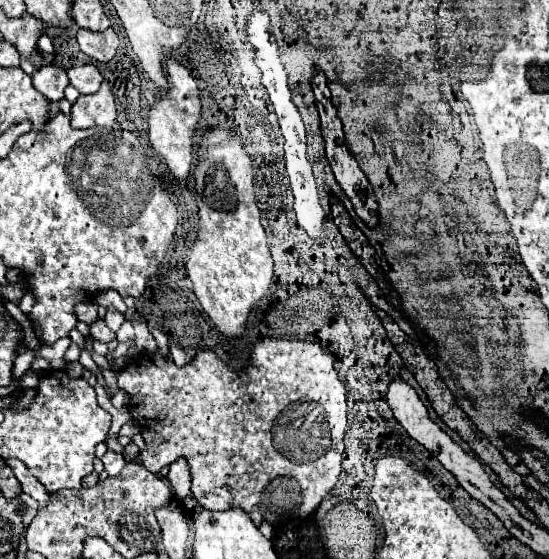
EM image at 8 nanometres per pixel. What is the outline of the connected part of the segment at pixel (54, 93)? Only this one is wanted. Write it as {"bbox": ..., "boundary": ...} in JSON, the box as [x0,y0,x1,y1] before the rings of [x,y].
{"bbox":[32,66,68,102],"boundary":[[[42,66],[32,76],[34,88],[38,88],[50,102],[64,98],[64,88],[68,86],[68,76],[64,68],[58,66]]]}

